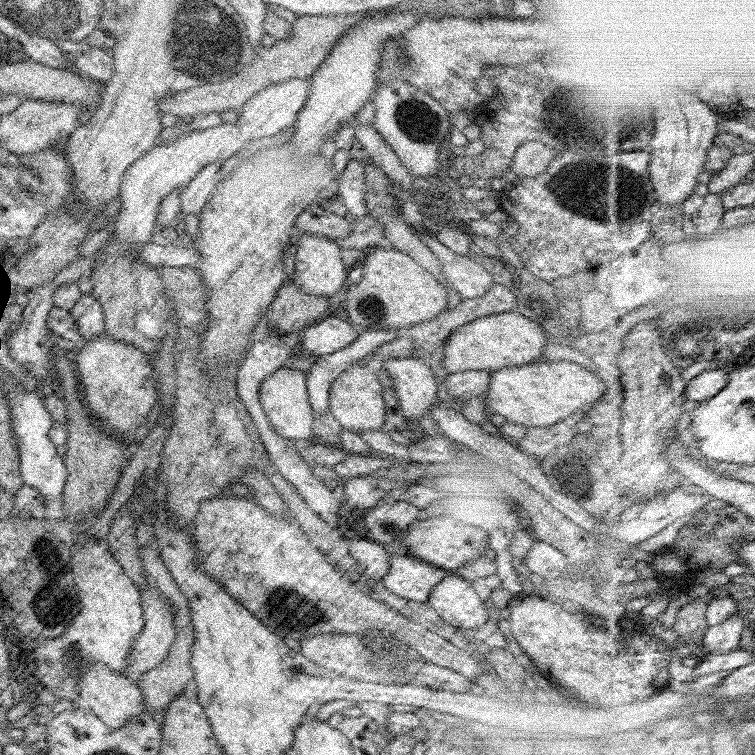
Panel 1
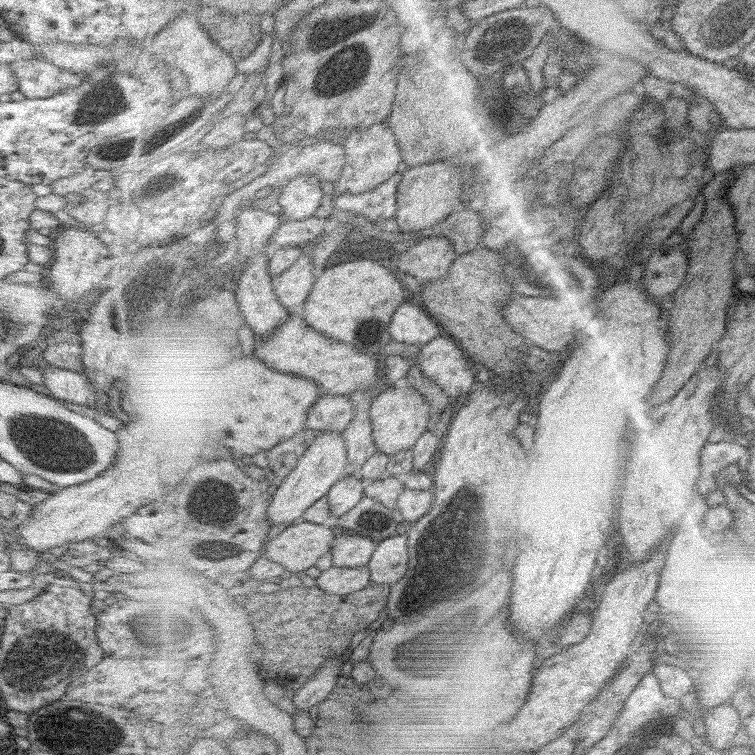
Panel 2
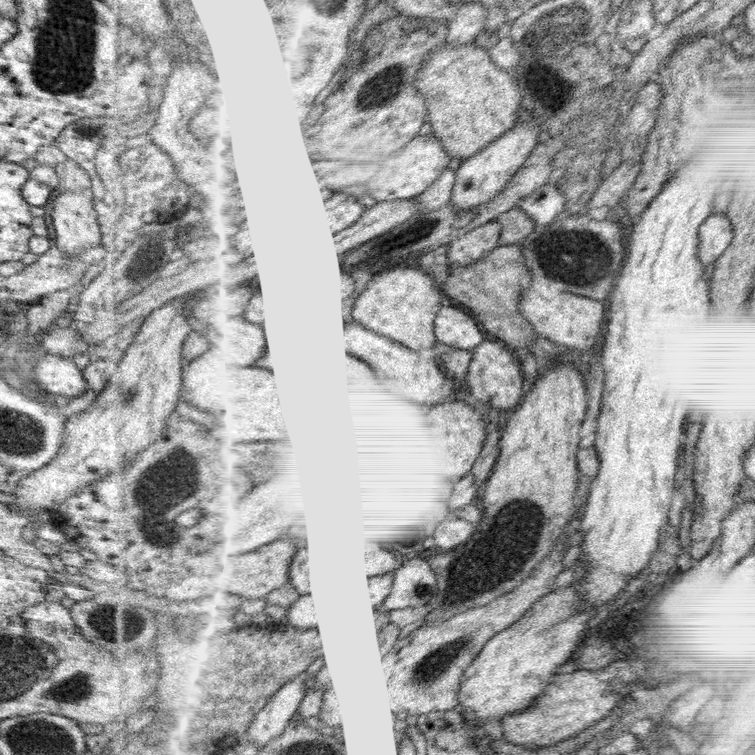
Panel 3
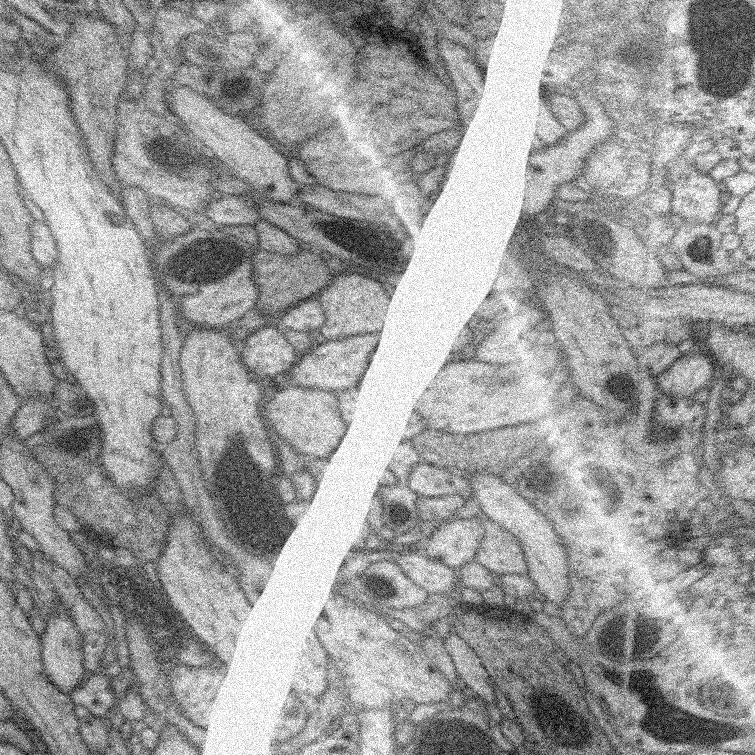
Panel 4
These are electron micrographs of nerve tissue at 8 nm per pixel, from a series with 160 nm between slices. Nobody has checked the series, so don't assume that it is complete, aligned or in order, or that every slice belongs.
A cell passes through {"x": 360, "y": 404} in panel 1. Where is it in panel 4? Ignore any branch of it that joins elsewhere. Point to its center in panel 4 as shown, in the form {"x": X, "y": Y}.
{"x": 309, "y": 422}

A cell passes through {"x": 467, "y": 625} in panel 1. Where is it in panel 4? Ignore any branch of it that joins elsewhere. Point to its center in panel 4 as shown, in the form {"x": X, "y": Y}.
{"x": 421, "y": 570}

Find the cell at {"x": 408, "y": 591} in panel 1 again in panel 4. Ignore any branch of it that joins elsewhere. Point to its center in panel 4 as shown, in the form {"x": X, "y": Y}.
{"x": 451, "y": 544}

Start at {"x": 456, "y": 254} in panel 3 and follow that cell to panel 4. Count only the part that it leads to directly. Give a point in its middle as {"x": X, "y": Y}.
{"x": 270, "y": 239}

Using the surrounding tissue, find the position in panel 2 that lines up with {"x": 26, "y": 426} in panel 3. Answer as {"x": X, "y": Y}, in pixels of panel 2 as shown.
{"x": 66, "y": 440}

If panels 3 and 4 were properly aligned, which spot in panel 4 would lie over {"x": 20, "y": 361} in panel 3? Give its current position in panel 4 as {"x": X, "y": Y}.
{"x": 738, "y": 351}

